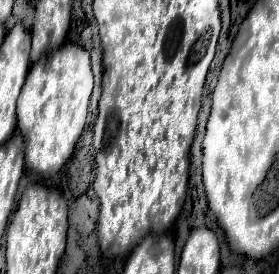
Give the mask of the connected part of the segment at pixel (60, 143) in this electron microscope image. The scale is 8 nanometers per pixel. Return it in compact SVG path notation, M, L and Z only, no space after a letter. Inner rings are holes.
M66 42L58 50L50 54L46 52L44 56L40 56L38 62L32 64L16 104L17 131L24 136L24 144L26 144L26 170L44 176L54 176L66 164L86 124L92 84L94 84L94 76L90 68L90 54L78 44Z

